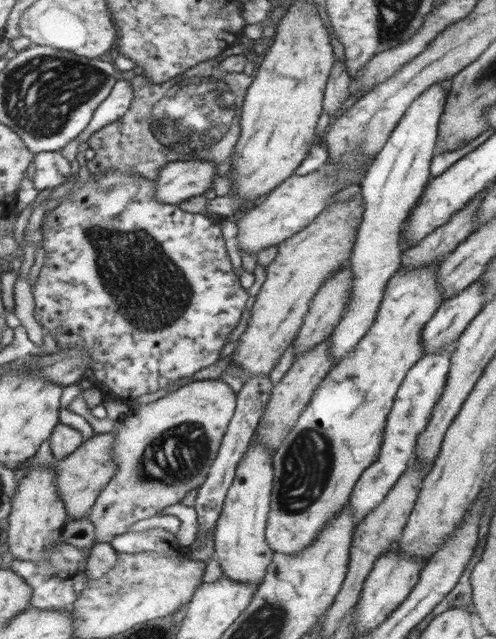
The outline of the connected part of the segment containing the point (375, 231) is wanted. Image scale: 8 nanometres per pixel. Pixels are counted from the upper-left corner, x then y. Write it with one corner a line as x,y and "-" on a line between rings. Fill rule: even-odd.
447,79
432,83
414,99
359,181
360,195
364,198
364,213
356,229
356,241
347,263
352,269
350,303
329,336
328,348
333,354
334,365
356,347
373,325
385,287
401,265
401,223
409,216
417,199
423,195
425,185
431,177
429,161
434,153
447,83

